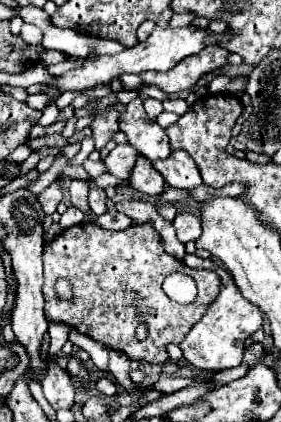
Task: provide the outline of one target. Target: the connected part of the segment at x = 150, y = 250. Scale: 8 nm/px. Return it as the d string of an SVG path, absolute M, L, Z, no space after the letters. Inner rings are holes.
M91 221L77 223L73 227L63 229L53 241L45 243L43 265L45 265L43 295L45 295L45 317L47 317L47 321L65 323L65 325L77 329L79 333L85 333L91 339L103 343L105 347L125 353L131 361L141 361L141 363L165 363L169 359L167 345L169 343L179 345L183 341L183 337L189 333L189 329L205 315L205 309L211 305L213 297L217 297L217 289L219 289L217 273L189 269L183 261L167 255L163 251L161 237L155 233L155 229L149 223L131 225L125 231L107 231L107 229L101 229L99 225L95 225ZM175 271L187 273L197 283L199 295L193 301L193 313L189 313L191 305L177 305L161 289L163 279L169 273L175 273ZM59 277L65 277L65 279L71 281L71 285L73 285L73 299L71 301L59 299L59 295L55 291L55 281ZM143 323L147 325L147 339L139 341L137 335L135 335L135 329Z

